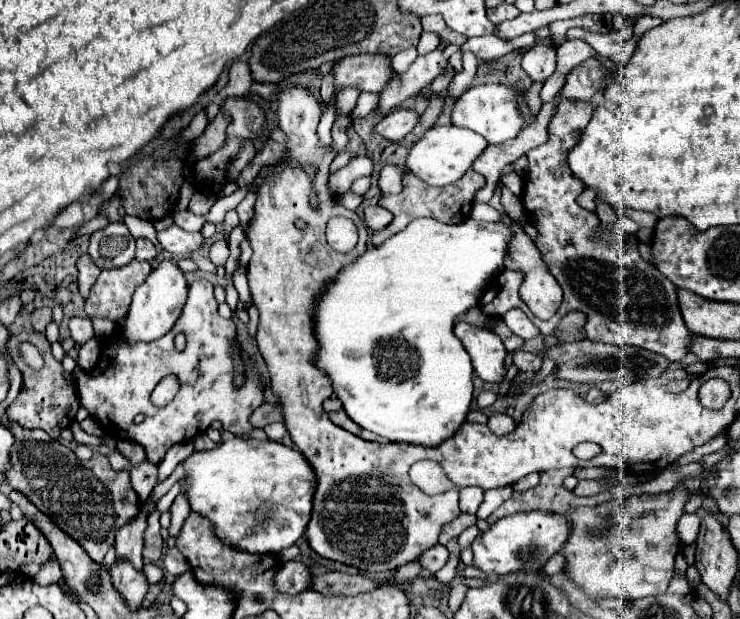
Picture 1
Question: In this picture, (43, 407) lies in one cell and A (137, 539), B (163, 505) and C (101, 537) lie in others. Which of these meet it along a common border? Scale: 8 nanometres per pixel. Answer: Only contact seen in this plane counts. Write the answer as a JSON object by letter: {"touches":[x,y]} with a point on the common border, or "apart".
{"A":"apart","B":"apart","C":{"touches":[34,428]}}

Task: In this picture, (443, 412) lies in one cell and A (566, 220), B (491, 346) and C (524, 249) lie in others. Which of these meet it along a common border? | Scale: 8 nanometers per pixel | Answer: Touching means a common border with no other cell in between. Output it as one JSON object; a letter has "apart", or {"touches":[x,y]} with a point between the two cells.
{"A":{"touches":[489,285]},"B":{"touches":[463,344]},"C":{"touches":[506,248]}}

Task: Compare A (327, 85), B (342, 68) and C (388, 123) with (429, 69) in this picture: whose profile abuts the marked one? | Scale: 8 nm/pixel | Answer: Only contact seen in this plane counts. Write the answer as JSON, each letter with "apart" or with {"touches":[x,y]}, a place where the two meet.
{"A":"apart","B":{"touches":[387,84]},"C":{"touches":[395,107]}}

